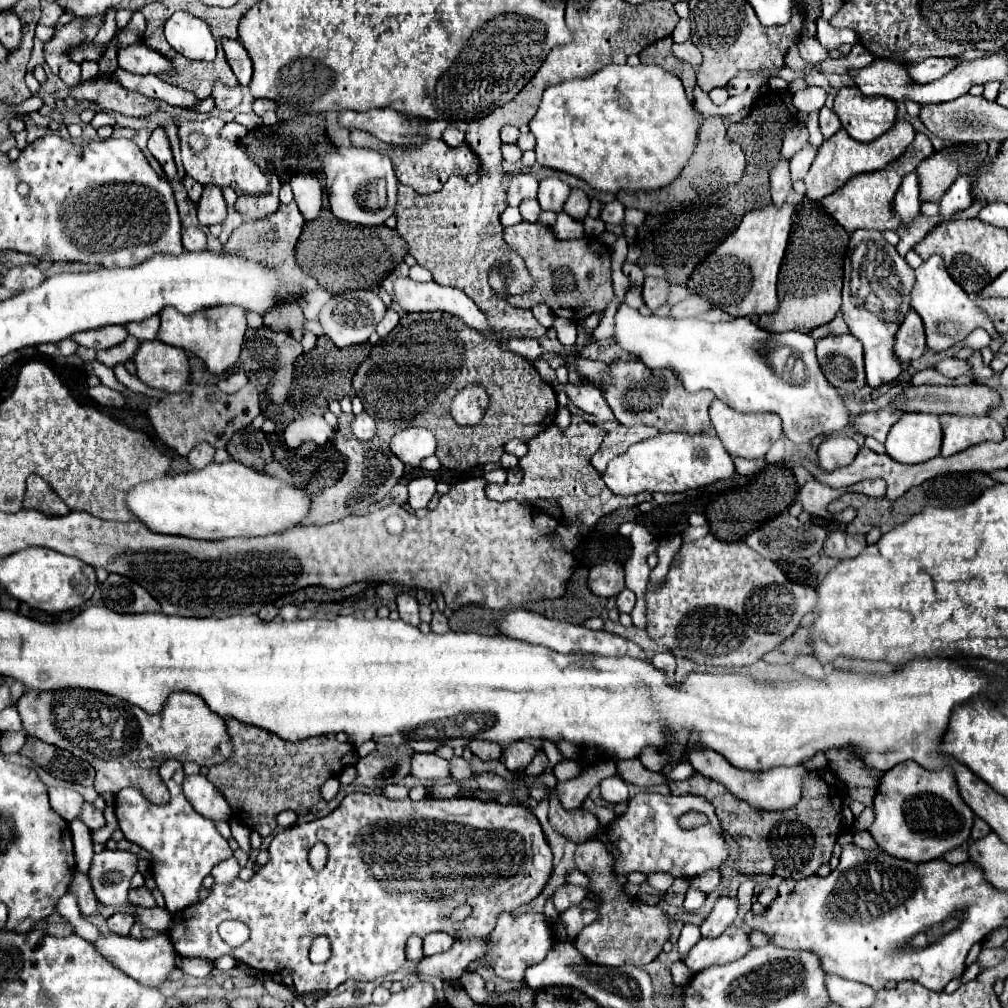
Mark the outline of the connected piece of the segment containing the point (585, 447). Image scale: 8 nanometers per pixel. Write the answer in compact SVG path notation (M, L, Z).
M571 416L571 424L567 430L561 430L557 424L543 430L535 438L527 442L529 450L519 460L519 468L523 470L523 480L515 486L493 486L489 492L489 486L485 488L487 496L497 502L517 500L519 504L533 504L535 500L551 500L557 502L563 510L565 522L571 526L573 522L585 532L591 530L597 520L617 508L623 506L637 506L641 502L653 500L649 492L635 494L635 496L615 496L603 482L601 474L589 464L589 458L597 452L605 438L605 430L599 426L587 424L581 416Z

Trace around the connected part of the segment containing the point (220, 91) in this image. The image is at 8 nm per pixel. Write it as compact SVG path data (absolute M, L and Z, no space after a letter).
M215 84L211 96L215 98L215 106L217 108L221 108L221 110L233 110L241 102L241 86L237 84L233 88L227 88L223 84Z

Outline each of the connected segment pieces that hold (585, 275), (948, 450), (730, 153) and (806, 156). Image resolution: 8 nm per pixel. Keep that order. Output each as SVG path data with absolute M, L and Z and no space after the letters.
M531 222L507 226L503 230L503 238L507 246L523 258L529 274L533 276L533 288L517 296L519 308L533 308L535 304L543 302L555 316L579 322L611 304L611 250L601 240L585 236L559 242L553 238L549 228Z
M943 414L943 446L941 456L957 454L959 450L967 450L981 442L1001 442L1003 440L1003 426L993 420L989 414L985 416L951 416Z
M711 116L701 124L697 148L691 154L687 166L681 170L681 174L671 184L667 184L661 190L651 190L651 192L619 192L617 200L625 208L637 208L637 210L643 210L649 214L665 210L665 204L669 204L673 200L677 200L677 202L685 202L685 200L715 202L727 190L727 186L739 182L743 168L745 168L745 154L737 144L733 144L725 138L723 116Z
M807 144L801 148L801 152L797 152L793 158L791 158L791 178L797 180L797 178L805 178L805 174L809 172L815 156L817 156L817 146L813 144Z

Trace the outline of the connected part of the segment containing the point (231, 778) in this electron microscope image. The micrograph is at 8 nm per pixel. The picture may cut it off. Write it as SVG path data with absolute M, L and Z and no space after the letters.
M225 718L225 726L233 742L233 756L209 768L207 780L225 796L233 818L263 838L275 832L279 812L293 810L297 816L307 814L321 800L321 786L359 760L353 744L341 744L327 736L285 742L273 732L241 724L233 718Z

